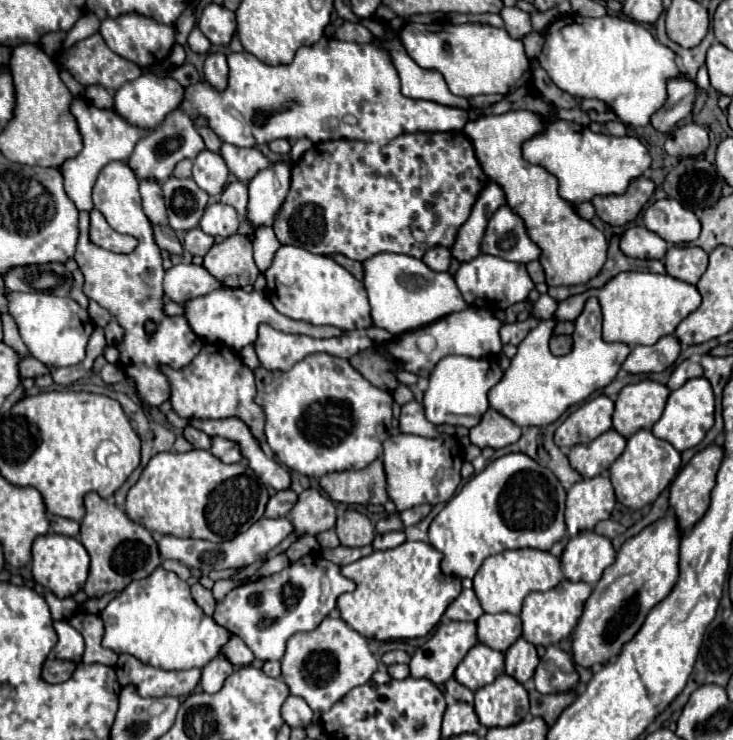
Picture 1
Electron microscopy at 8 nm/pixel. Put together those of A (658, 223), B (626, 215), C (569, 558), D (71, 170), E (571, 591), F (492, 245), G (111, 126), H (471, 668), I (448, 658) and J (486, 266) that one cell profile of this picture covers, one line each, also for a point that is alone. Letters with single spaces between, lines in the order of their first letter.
A
B
C
D G
E
F
H
I
J

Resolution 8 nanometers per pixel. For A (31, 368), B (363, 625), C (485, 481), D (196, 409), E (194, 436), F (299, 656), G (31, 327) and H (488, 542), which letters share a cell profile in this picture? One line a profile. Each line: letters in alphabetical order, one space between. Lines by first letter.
A
B
C H
D
E
F
G

